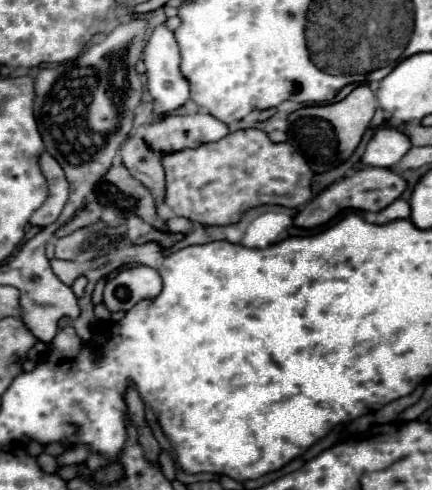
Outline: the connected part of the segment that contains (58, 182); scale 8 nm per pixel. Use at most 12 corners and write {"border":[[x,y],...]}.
{"border":[[50,153],[38,165],[48,183],[48,199],[30,217],[30,225],[48,227],[68,199],[64,169]]}

